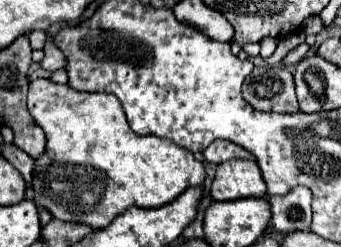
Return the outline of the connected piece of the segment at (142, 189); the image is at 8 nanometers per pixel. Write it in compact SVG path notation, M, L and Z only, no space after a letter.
M37 79L29 85L27 107L33 121L45 131L45 153L35 159L31 197L37 207L47 209L53 219L83 223L93 229L107 227L119 213L129 207L159 209L175 201L189 187L199 187L205 181L205 167L187 149L173 145L161 137L141 137L131 131L121 103L111 93L81 93L69 85L57 85L49 79Z

